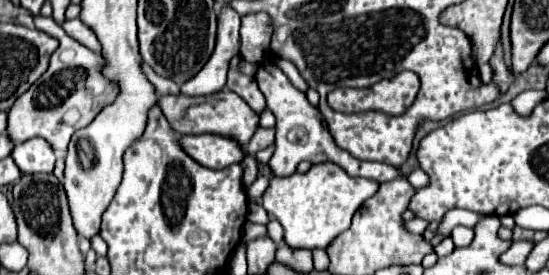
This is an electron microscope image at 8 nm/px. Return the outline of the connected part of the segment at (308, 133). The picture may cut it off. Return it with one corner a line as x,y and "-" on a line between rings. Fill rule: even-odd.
272,58
258,64
256,82
258,82
258,88
262,90
262,94
266,96
268,110
276,116
276,152
268,162
272,176
286,178
286,176
294,174
296,166
304,160
310,164
320,164
320,162
340,164
340,168
344,168
344,172
348,172
350,176
370,178
370,180
376,180
378,184
394,180
398,176
398,170
394,166
380,164
380,162
364,162
364,160
358,160
352,154
344,152
342,148
338,148
336,142
332,140
332,136
328,134
328,128
324,126
324,118
322,118
320,110
310,106
310,102
306,100
306,94
292,86
288,76
278,68
278,64
-
290,132
298,132
294,142
288,138

